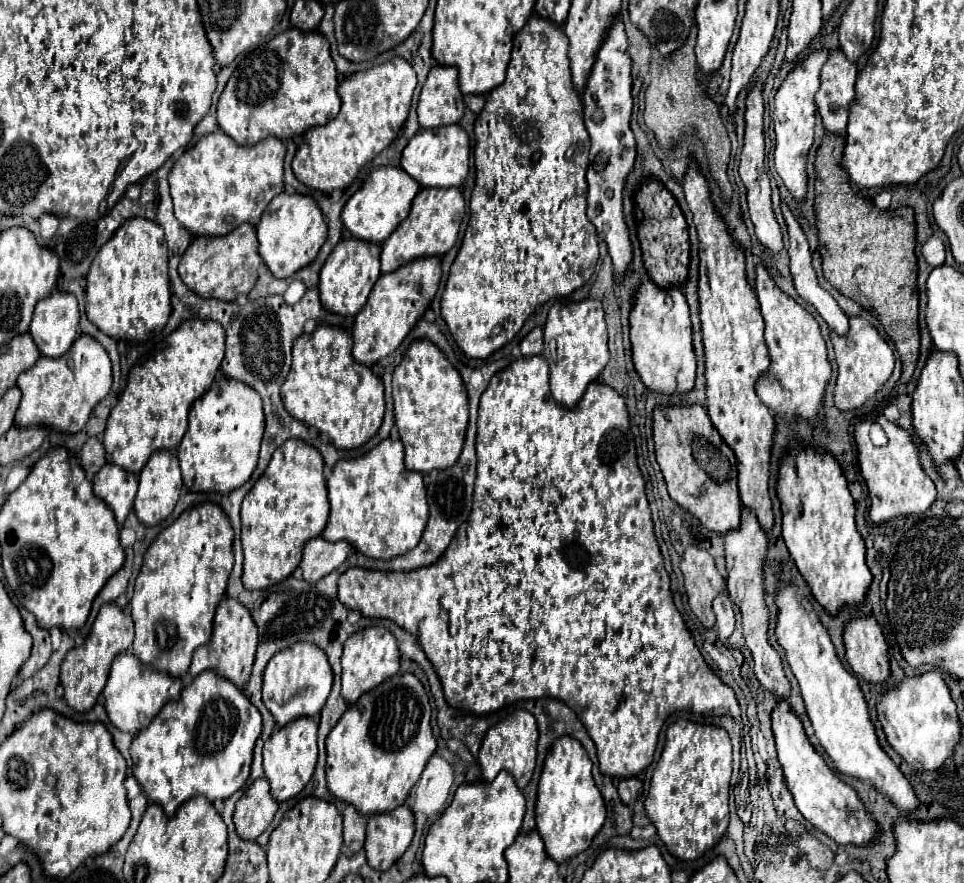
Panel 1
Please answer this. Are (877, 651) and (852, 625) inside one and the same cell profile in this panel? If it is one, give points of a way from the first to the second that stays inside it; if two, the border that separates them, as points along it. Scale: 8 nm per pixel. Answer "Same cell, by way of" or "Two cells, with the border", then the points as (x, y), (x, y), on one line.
Same cell, by way of (866, 641)

